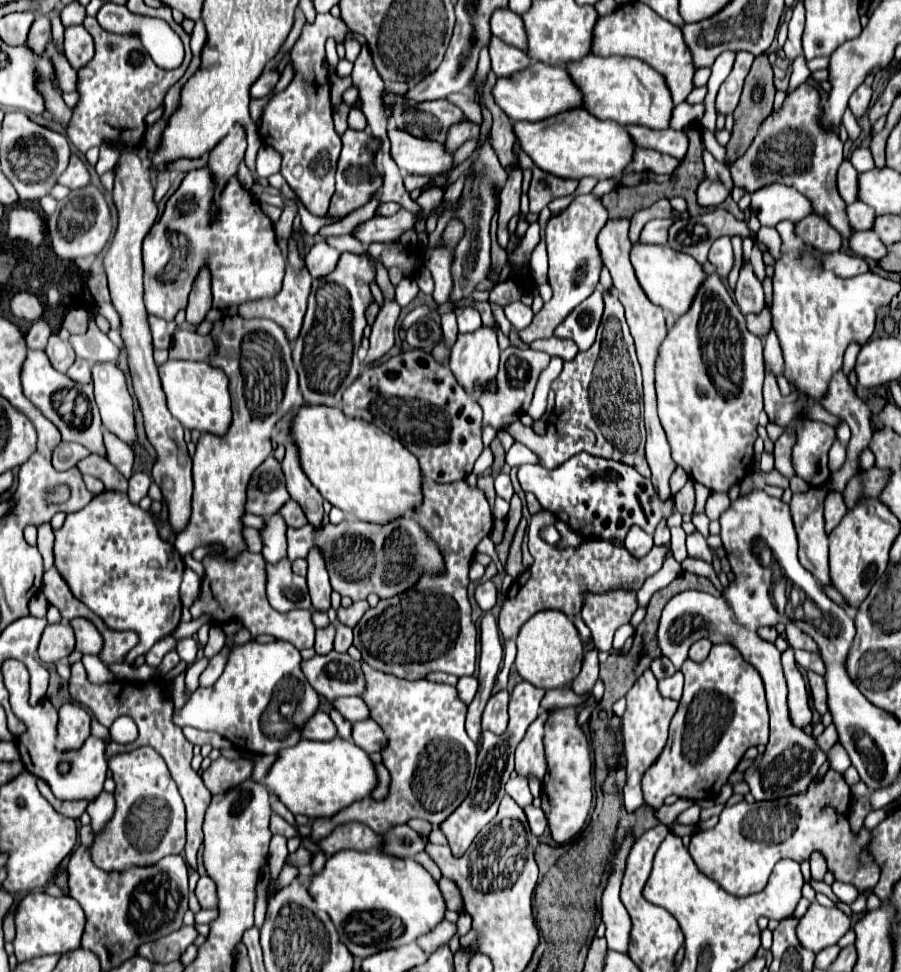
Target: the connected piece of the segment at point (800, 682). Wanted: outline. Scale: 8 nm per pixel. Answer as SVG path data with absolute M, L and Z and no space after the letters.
M788 649L782 653L782 665L784 665L784 677L788 683L788 711L790 711L790 721L798 729L806 727L812 723L812 709L810 709L810 695L806 681L794 661L794 651Z

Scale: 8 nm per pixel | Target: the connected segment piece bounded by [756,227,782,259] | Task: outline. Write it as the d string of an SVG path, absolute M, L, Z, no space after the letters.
M760 227L760 231L756 233L757 239L766 243L768 249L770 249L770 255L774 259L780 257L780 249L782 249L782 241L780 241L780 235L774 227Z

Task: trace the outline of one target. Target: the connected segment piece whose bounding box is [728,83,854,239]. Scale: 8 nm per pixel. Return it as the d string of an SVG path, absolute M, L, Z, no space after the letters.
M804 83L804 101L784 101L782 109L772 113L762 123L758 133L762 133L762 139L754 141L746 155L728 165L734 185L748 189L748 193L754 193L756 189L770 183L796 187L812 201L814 211L826 217L826 221L838 229L844 239L852 237L854 229L848 225L846 203L836 189L836 173L844 161L842 141L822 121L818 89Z

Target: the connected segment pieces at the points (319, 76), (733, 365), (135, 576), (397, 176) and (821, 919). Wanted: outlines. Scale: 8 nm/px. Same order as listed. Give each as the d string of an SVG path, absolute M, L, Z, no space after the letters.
M318 13L314 23L304 23L298 41L290 49L294 79L282 93L270 99L258 127L264 145L274 147L282 155L280 175L288 181L304 207L320 217L326 215L330 197L334 193L336 161L342 149L342 139L336 133L332 121L328 61L324 45L328 37L334 37L336 43L344 43L348 33L348 25L344 25L342 19L332 17L330 13Z
M708 275L690 311L668 331L656 361L658 415L672 447L672 459L712 493L728 493L754 465L754 441L758 439L758 415L762 411L764 359L762 341L746 329L746 319L732 301L718 275Z
M104 491L84 509L68 515L62 529L54 531L56 567L74 597L92 609L110 629L132 629L138 633L140 641L128 653L128 663L134 663L138 655L170 635L180 623L182 605L178 589L184 561L172 543L160 539L158 519L168 519L164 500L160 513L152 513L132 505L126 493Z
M384 143L384 147L382 147L382 171L384 171L384 187L382 187L380 203L386 203L386 201L402 201L402 205L406 205L408 211L420 213L418 203L414 203L410 199L410 193L404 187L402 173L398 169L398 165L390 157L390 143L388 145Z
M812 903L806 911L806 915L800 919L796 933L800 943L818 953L824 947L836 945L840 937L850 929L850 919L836 907L826 909L820 903Z

